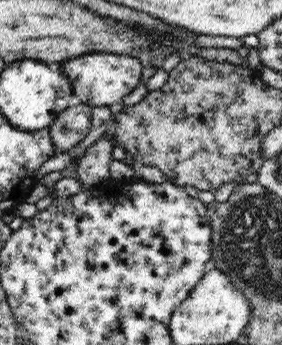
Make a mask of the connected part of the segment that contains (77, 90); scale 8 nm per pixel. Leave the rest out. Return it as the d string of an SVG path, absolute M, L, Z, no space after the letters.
M115 53L82 54L56 66L67 77L75 102L81 102L92 108L109 107L121 101L123 96L127 96L137 86L143 70L143 65L137 57Z

